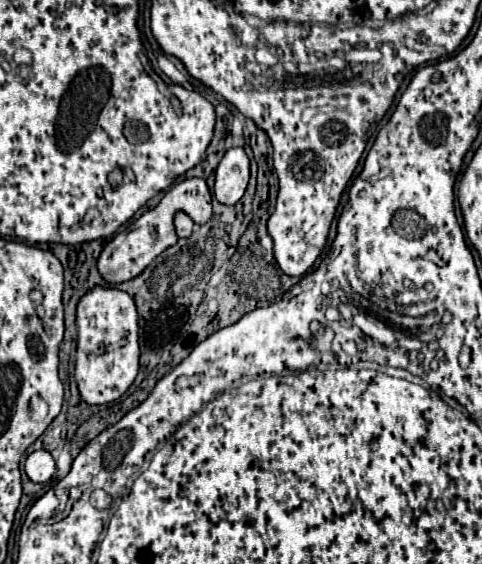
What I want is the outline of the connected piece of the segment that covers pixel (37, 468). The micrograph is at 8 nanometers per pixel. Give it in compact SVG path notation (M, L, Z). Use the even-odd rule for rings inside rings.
M34 451L26 459L26 475L34 483L48 483L56 473L56 463L48 451Z

